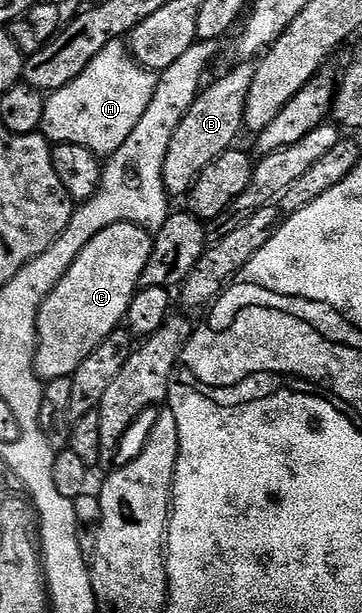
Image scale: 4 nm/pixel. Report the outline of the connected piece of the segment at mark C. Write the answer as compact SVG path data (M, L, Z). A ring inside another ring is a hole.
M123 221L98 231L98 235L82 247L70 271L62 275L38 311L36 374L41 382L71 377L78 363L82 363L106 335L125 324L132 297L141 288L140 280L146 269L146 259L150 259L152 238L149 230Z

